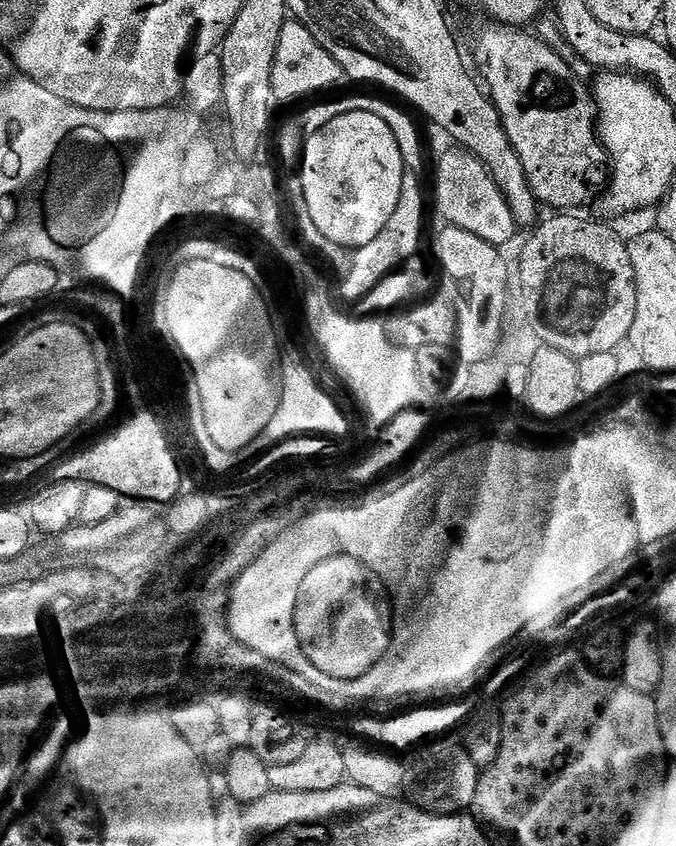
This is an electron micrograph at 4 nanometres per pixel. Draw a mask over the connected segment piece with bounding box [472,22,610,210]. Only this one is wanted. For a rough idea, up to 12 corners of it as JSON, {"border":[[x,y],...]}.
{"border":[[484,23],[478,76],[537,201],[610,179],[596,102],[523,27]]}

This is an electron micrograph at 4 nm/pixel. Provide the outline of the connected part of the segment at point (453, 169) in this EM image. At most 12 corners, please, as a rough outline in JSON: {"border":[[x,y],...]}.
{"border":[[471,152],[436,164],[449,227],[502,248],[518,233],[509,203]]}

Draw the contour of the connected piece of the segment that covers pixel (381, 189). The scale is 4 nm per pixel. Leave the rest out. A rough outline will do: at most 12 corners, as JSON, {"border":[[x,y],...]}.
{"border":[[378,114],[308,137],[298,175],[318,234],[374,242],[406,158]]}

